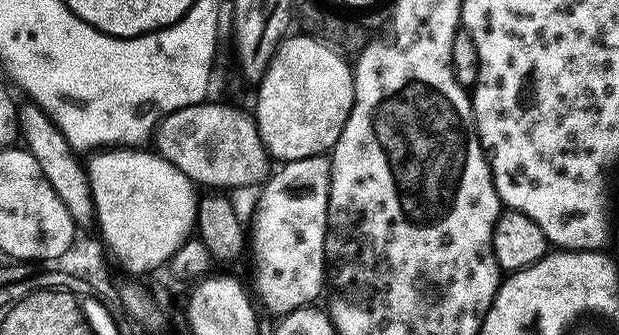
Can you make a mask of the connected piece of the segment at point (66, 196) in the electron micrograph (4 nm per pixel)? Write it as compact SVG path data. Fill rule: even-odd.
M21 102L17 105L20 139L23 141L25 151L33 155L35 162L39 162L39 170L43 170L43 178L51 182L63 206L67 206L74 225L92 225L95 220L93 192L89 189L89 173L86 165L82 161L81 164L77 161L78 153L69 145L67 138L63 138L59 126L55 126L53 119L41 109L40 105L34 102L26 103Z

